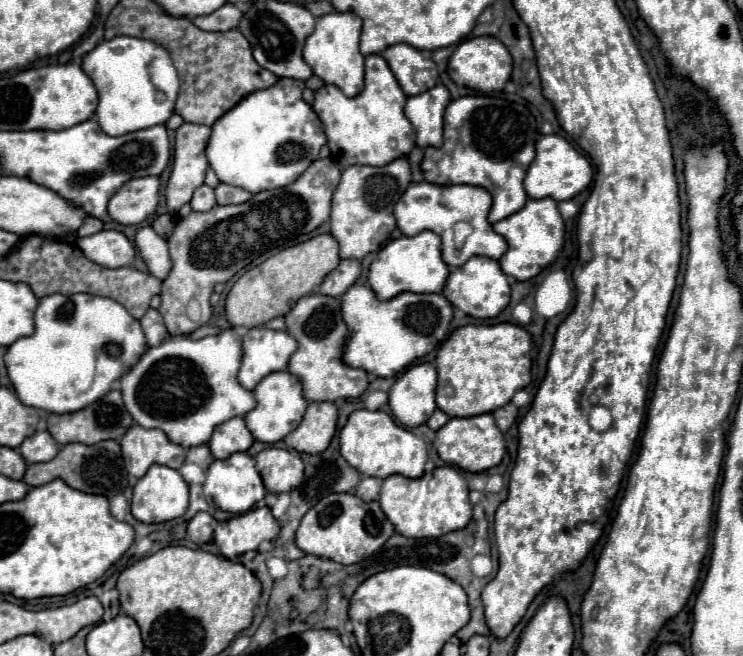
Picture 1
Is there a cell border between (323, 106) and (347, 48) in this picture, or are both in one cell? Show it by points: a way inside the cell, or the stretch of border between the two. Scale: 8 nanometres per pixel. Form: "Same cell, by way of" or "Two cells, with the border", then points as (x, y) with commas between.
Two cells, with the border (325, 84), (338, 86), (346, 96), (357, 96), (364, 89), (365, 57)

